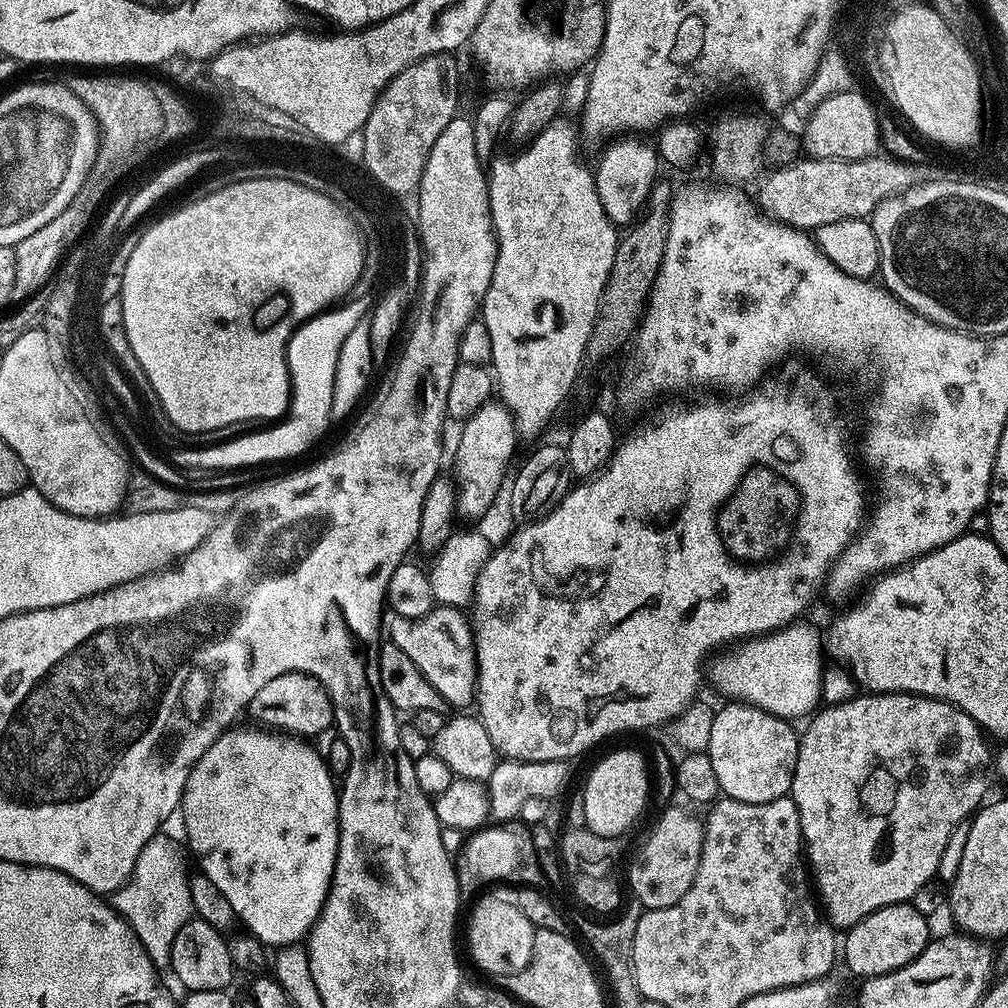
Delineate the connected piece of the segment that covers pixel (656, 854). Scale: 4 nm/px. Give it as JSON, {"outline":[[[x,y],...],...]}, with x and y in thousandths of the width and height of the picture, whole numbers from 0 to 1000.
{"outline":[[[663,802],[651,813],[647,826],[639,833],[639,838],[631,845],[627,858],[621,861],[621,877],[627,880],[632,894],[640,902],[664,901],[669,899],[685,883],[694,862],[694,852],[698,843],[698,823],[700,817],[687,806],[679,802]]]}

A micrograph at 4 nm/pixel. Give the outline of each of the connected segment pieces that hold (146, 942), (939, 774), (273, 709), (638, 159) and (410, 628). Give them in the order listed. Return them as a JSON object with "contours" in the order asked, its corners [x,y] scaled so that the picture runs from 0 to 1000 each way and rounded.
{"contours":[[[[156,827],[141,839],[130,871],[109,889],[111,900],[131,920],[145,946],[149,946],[149,954],[157,962],[170,957],[173,931],[177,931],[177,923],[192,909],[187,878],[188,862],[183,862],[183,853],[174,835],[163,828]]],[[[902,687],[850,688],[838,698],[814,701],[802,716],[802,723],[794,730],[792,756],[788,760],[784,792],[792,800],[794,822],[798,828],[796,837],[800,842],[804,869],[815,894],[819,912],[826,921],[840,923],[855,915],[855,911],[867,907],[867,903],[875,903],[884,897],[902,896],[905,889],[915,883],[915,879],[926,876],[935,843],[938,843],[942,827],[977,797],[980,761],[981,764],[985,761],[986,746],[985,743],[980,743],[980,738],[976,735],[978,730],[972,719],[967,718],[952,702],[939,698],[937,694],[924,694],[921,690],[904,690]]],[[[299,667],[280,669],[280,673],[264,677],[264,681],[260,681],[260,685],[256,685],[256,688],[252,688],[252,692],[246,697],[244,706],[258,717],[255,719],[290,732],[313,732],[319,724],[328,722],[331,718],[329,697],[323,685],[311,671]]],[[[611,139],[596,153],[595,164],[589,167],[591,191],[597,196],[597,208],[601,208],[608,222],[623,224],[634,215],[647,184],[653,178],[651,163],[652,148],[635,139]]],[[[434,601],[418,615],[408,615],[399,609],[385,605],[380,608],[379,623],[380,626],[385,626],[384,634],[388,639],[395,641],[395,645],[403,648],[407,657],[411,657],[411,661],[415,661],[415,665],[423,673],[423,677],[427,677],[427,681],[431,681],[431,685],[435,685],[435,688],[444,698],[445,703],[464,704],[469,701],[472,693],[472,656],[468,637],[468,620],[465,612],[457,604]]]]}

